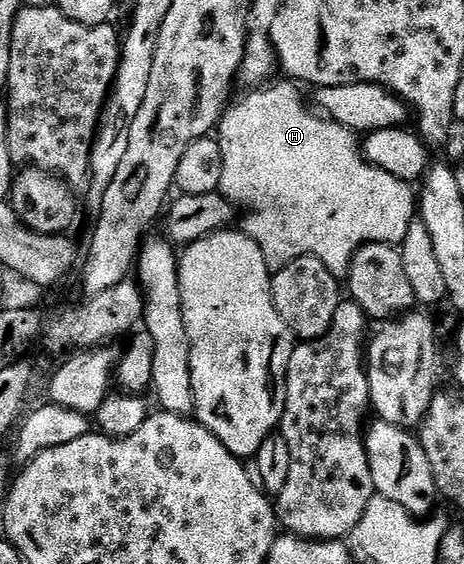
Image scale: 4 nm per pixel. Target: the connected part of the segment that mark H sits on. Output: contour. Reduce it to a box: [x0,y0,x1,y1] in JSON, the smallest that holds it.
[216,83,416,278]

